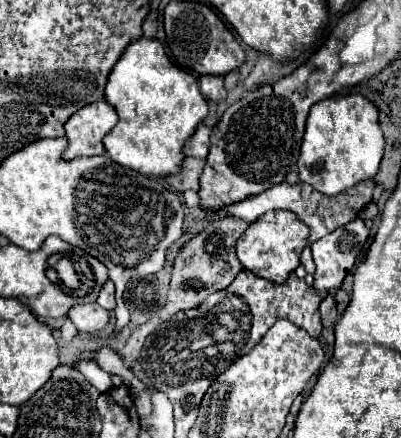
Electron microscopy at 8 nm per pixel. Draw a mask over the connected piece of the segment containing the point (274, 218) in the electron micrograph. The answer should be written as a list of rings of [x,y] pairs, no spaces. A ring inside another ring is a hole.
[[[267,212],[241,234],[241,238],[235,244],[237,258],[243,264],[245,270],[251,270],[253,274],[267,278],[271,282],[285,282],[289,272],[293,272],[299,266],[301,250],[307,246],[307,228],[291,214],[291,212]]]

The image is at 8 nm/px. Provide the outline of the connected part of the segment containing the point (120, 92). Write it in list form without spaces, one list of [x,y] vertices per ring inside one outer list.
[[[139,38],[125,50],[125,58],[113,66],[105,98],[119,114],[117,126],[103,138],[111,160],[145,176],[167,178],[179,174],[185,160],[183,146],[209,114],[197,78],[171,62],[159,40]]]

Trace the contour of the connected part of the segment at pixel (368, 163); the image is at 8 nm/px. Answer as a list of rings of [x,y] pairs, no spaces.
[[[347,94],[347,96],[335,96],[321,100],[313,106],[309,118],[307,118],[307,130],[301,144],[301,156],[297,162],[299,168],[299,180],[305,184],[311,184],[315,190],[337,196],[347,188],[353,188],[355,184],[373,178],[379,172],[379,164],[383,158],[383,132],[377,124],[377,108],[369,104],[367,98],[361,94]]]

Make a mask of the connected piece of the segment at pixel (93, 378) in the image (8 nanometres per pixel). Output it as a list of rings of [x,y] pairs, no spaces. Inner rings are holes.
[[[82,360],[78,362],[76,368],[84,375],[86,380],[103,393],[112,387],[110,375],[102,370],[95,361]]]

